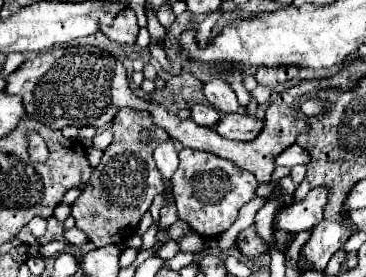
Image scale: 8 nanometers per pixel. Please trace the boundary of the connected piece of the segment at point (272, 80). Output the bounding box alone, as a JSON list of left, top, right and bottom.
[255,65,299,87]

